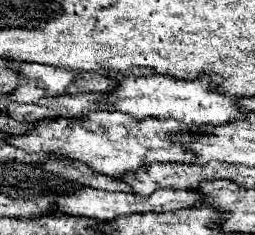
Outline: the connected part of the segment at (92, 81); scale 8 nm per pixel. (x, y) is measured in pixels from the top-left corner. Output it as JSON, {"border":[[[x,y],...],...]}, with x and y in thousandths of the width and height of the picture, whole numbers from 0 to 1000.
{"border":[[[337,306],[290,357],[275,357],[259,374],[259,391],[275,391],[275,400],[290,400],[290,391],[400,391],[400,400],[416,400],[416,391],[447,383],[455,357],[463,357],[463,340],[447,340],[447,332],[424,332],[408,315]]]}

